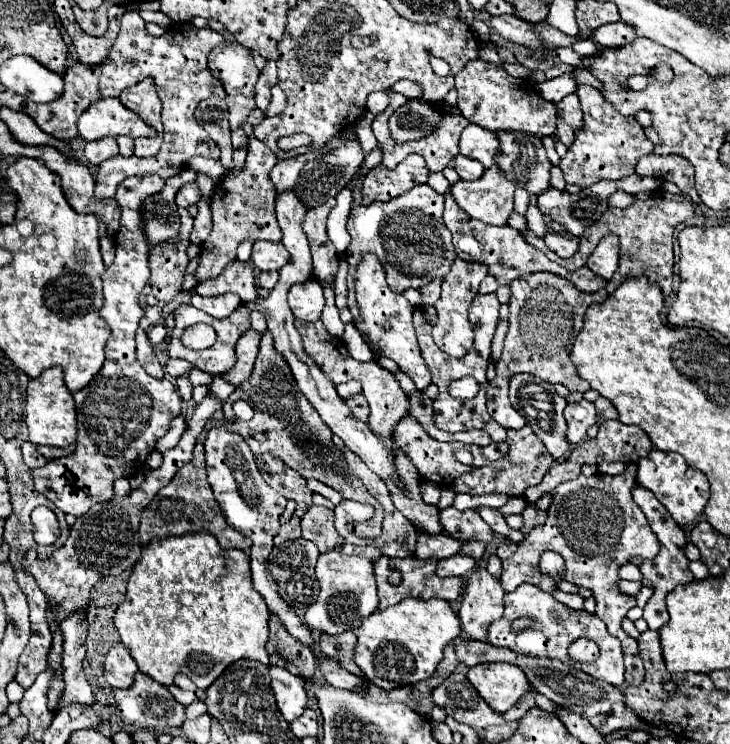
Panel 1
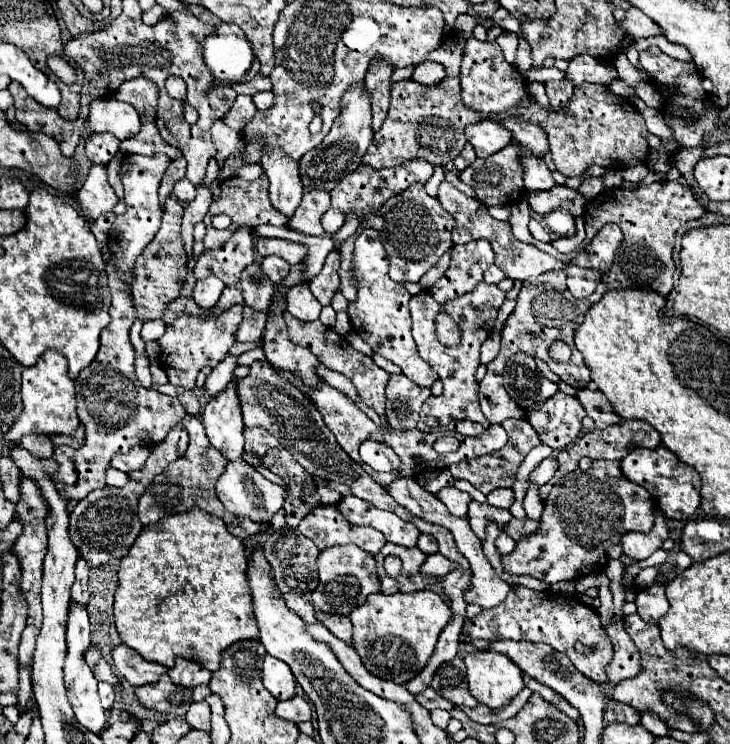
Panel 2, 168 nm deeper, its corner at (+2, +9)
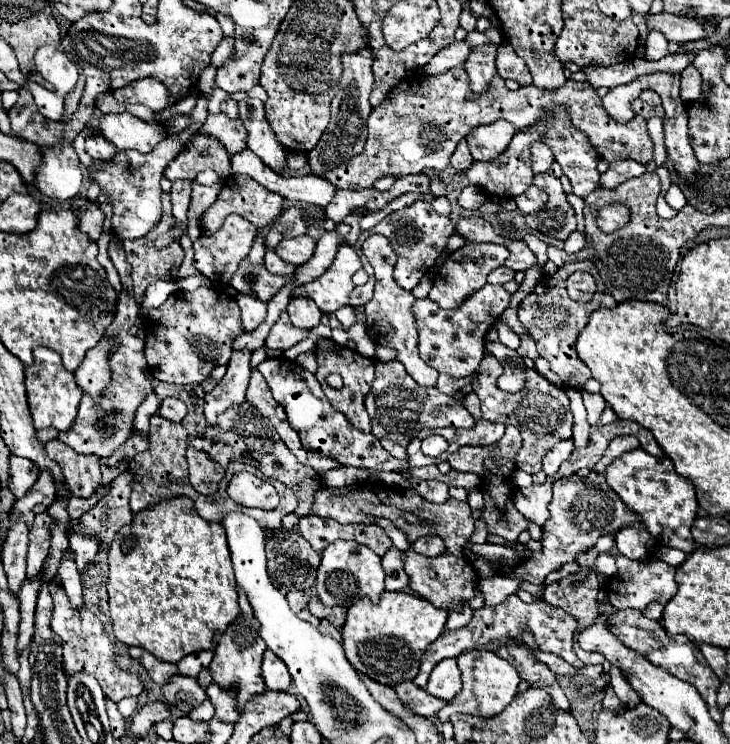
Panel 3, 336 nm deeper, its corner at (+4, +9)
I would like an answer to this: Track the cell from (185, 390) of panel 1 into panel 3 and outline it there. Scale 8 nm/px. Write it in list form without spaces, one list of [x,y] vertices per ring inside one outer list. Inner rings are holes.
[[[196,289],[192,293],[174,291],[166,303],[158,309],[152,309],[146,315],[144,321],[146,329],[146,361],[148,361],[148,373],[164,383],[178,383],[178,385],[190,385],[190,383],[202,383],[210,377],[212,369],[216,365],[226,365],[232,355],[232,341],[244,331],[240,321],[240,309],[236,305],[236,299],[230,297],[224,289]]]

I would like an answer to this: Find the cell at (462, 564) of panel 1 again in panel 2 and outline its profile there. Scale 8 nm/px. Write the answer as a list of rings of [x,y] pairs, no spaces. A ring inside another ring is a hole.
[[[434,553],[434,555],[428,555],[428,557],[426,557],[426,561],[424,561],[424,565],[420,567],[420,571],[422,571],[424,575],[432,575],[432,577],[446,577],[454,567],[456,567],[454,561],[442,557],[440,553]]]

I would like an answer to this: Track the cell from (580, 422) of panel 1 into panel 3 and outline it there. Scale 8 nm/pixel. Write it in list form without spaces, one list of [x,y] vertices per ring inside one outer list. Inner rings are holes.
[[[484,355],[484,361],[480,363],[480,369],[476,373],[476,377],[472,379],[472,391],[480,397],[482,401],[482,417],[488,419],[488,421],[494,421],[494,423],[504,423],[504,425],[514,425],[516,429],[520,429],[522,433],[522,449],[516,453],[516,465],[518,469],[534,475],[542,469],[542,457],[558,443],[558,441],[564,441],[568,437],[572,437],[572,425],[574,425],[574,419],[572,419],[572,411],[570,411],[570,401],[568,401],[568,395],[564,393],[564,389],[556,387],[554,383],[550,383],[544,375],[540,375],[536,369],[528,369],[524,367],[526,371],[526,385],[520,393],[506,393],[506,391],[500,391],[496,387],[496,379],[500,377],[502,373],[502,365],[500,361],[494,357],[494,355]]]

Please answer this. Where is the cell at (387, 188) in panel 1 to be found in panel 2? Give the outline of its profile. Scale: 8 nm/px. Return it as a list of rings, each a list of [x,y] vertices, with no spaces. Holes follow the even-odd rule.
[[[422,157],[414,161],[404,161],[402,165],[396,165],[396,169],[370,169],[368,165],[360,165],[354,173],[344,177],[334,189],[332,189],[332,207],[342,211],[356,211],[356,213],[370,213],[378,207],[382,207],[390,197],[396,193],[408,189],[412,183],[426,183],[432,175],[432,165],[428,161],[422,161]]]

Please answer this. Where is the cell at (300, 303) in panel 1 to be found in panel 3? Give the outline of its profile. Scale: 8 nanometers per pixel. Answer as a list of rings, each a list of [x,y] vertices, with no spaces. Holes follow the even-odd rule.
[[[296,297],[288,305],[288,315],[290,315],[290,321],[294,323],[294,327],[298,327],[298,329],[314,329],[314,327],[320,325],[322,311],[316,307],[316,303],[312,299]]]

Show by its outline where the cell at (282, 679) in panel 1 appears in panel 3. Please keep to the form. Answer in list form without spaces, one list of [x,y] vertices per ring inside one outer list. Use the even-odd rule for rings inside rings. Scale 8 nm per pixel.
[[[268,651],[264,653],[264,661],[262,661],[262,679],[266,687],[272,691],[286,691],[292,681],[286,665]]]

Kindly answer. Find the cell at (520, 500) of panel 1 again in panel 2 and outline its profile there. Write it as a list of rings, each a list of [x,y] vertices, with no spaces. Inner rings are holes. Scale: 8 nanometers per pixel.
[[[554,457],[544,459],[544,461],[530,473],[528,483],[530,483],[530,485],[538,485],[538,487],[542,487],[544,483],[548,483],[548,481],[552,479],[556,467],[558,467],[558,465],[556,465],[556,459],[554,459]]]

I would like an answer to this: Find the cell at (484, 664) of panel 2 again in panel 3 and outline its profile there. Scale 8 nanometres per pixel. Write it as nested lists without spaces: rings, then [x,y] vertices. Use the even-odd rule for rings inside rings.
[[[474,649],[474,651],[470,651],[470,657],[468,657],[468,653],[462,653],[458,657],[458,667],[462,671],[462,691],[452,701],[448,701],[448,705],[442,709],[442,713],[446,713],[446,715],[464,713],[464,715],[490,719],[490,717],[502,713],[502,709],[518,693],[516,689],[520,685],[520,677],[518,677],[516,669],[492,651]],[[484,661],[486,661],[486,667],[484,667]]]

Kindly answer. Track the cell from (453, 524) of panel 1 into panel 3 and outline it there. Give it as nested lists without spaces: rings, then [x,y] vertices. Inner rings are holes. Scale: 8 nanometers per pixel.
[[[408,471],[400,473],[402,477],[406,477],[412,487],[426,499],[426,501],[432,501],[432,503],[444,503],[450,495],[448,495],[448,485],[442,483],[442,481],[436,481],[436,479],[416,479],[412,477]]]

